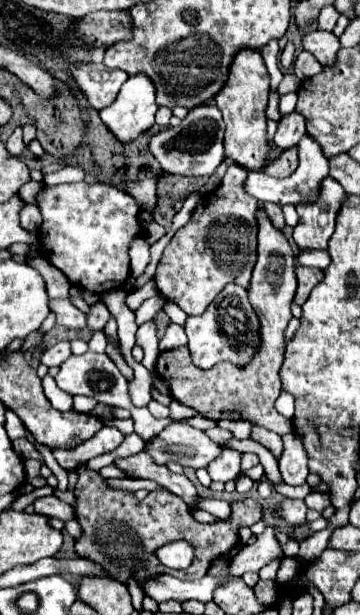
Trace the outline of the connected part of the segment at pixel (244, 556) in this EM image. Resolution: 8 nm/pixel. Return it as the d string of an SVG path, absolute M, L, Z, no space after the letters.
M267 526L263 534L257 536L255 544L243 546L237 556L231 560L231 574L241 576L245 572L259 572L263 566L267 566L273 560L283 560L283 548L277 540L277 528Z

